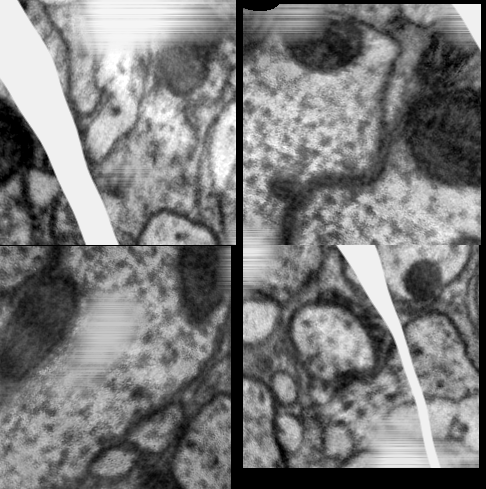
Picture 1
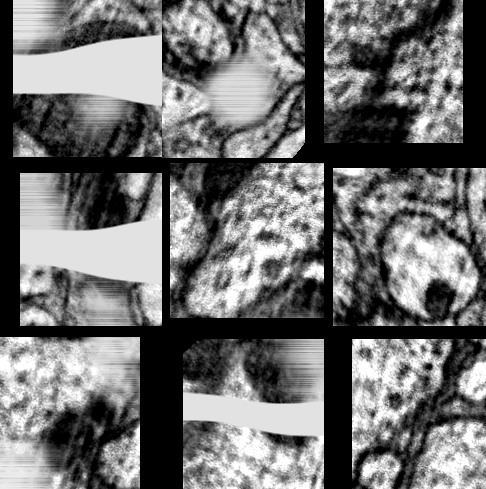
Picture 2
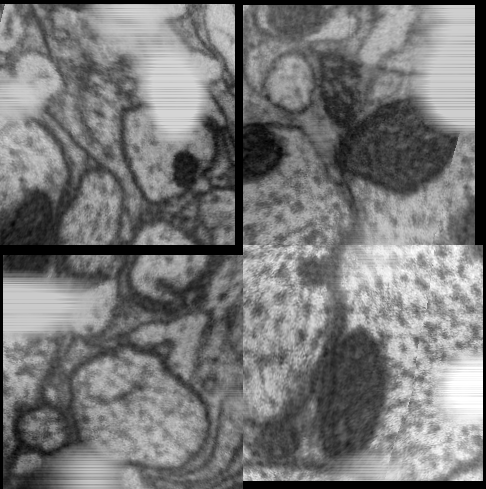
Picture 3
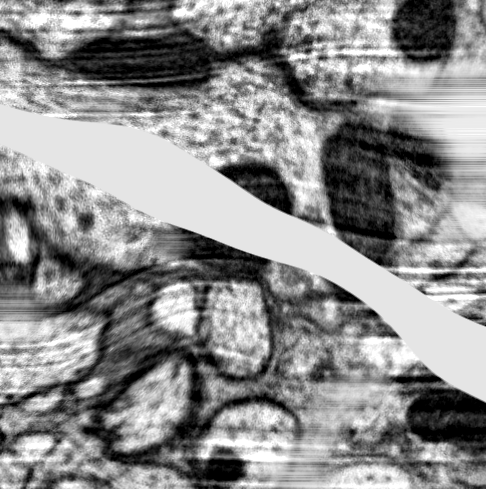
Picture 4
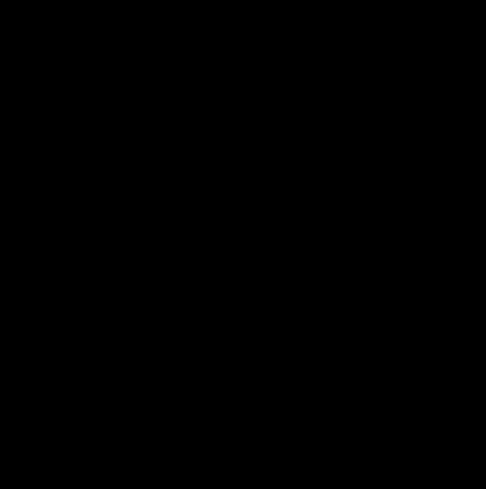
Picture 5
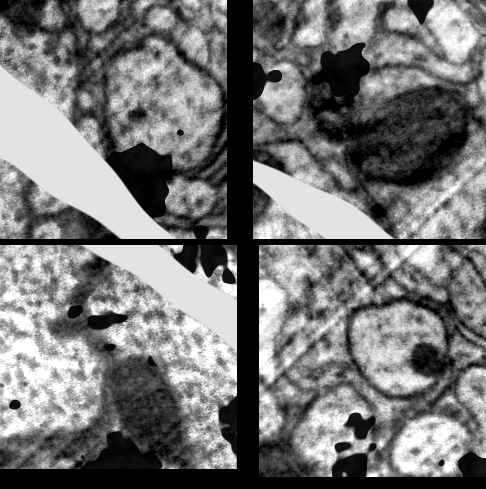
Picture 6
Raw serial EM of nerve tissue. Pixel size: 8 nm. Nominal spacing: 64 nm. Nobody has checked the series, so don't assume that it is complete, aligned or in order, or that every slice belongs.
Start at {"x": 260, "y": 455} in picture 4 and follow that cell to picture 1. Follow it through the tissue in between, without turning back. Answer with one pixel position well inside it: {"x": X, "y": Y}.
{"x": 420, "y": 248}

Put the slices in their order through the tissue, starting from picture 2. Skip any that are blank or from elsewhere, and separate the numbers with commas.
2, 3, 6, 1, 4

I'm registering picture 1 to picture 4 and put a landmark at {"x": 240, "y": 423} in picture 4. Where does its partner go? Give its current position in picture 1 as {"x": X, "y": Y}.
{"x": 389, "y": 252}

